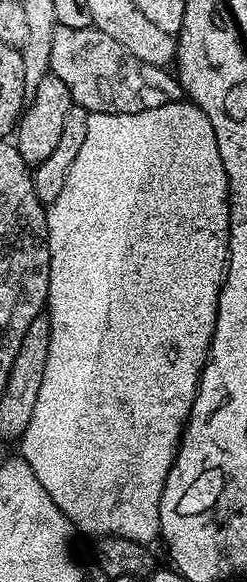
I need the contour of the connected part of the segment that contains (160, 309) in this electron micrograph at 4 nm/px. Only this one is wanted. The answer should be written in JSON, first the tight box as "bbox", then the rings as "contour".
{"bbox":[20,99,229,545],"contour":[[[188,99],[172,101],[163,107],[155,107],[138,113],[91,113],[87,119],[87,136],[83,139],[83,147],[79,147],[79,155],[75,155],[75,163],[71,163],[71,171],[67,171],[67,183],[63,183],[63,191],[59,191],[59,199],[48,202],[47,231],[49,232],[49,300],[47,316],[49,319],[50,339],[47,347],[47,361],[43,370],[43,383],[39,386],[39,399],[35,399],[35,411],[24,422],[25,434],[21,437],[20,456],[35,471],[35,479],[43,483],[47,495],[55,499],[59,511],[67,515],[67,519],[78,530],[94,533],[94,538],[122,537],[135,539],[140,545],[156,542],[161,536],[161,520],[159,519],[159,503],[163,495],[163,487],[167,483],[167,475],[177,458],[177,446],[181,444],[181,432],[189,421],[189,412],[197,394],[197,384],[201,381],[201,370],[205,367],[205,359],[209,355],[209,345],[213,341],[215,319],[217,318],[217,300],[221,294],[221,282],[225,280],[225,266],[229,264],[229,180],[223,167],[223,159],[219,155],[219,143],[215,139],[215,127],[211,127],[211,119],[203,115],[198,105]]]}

